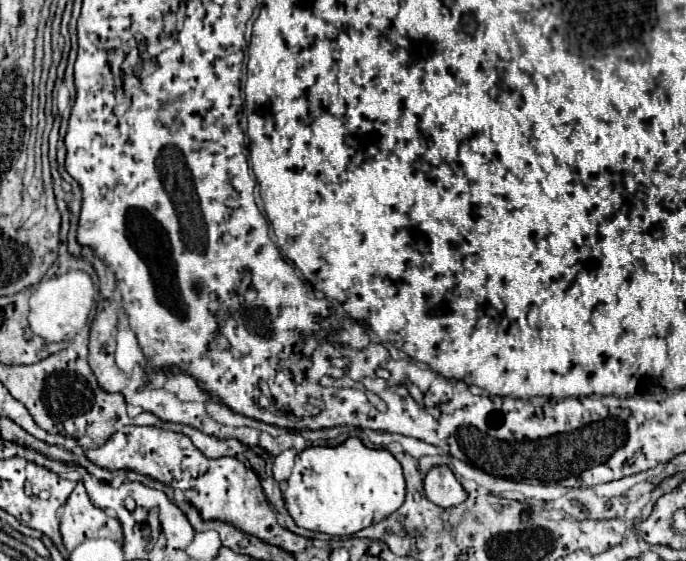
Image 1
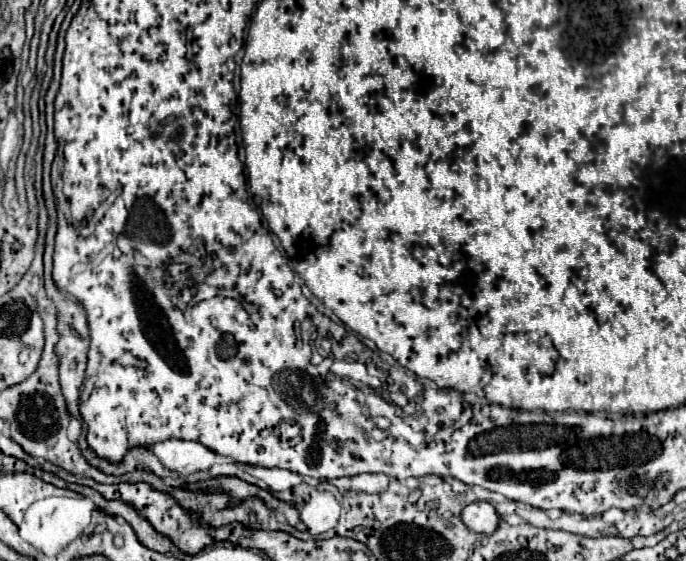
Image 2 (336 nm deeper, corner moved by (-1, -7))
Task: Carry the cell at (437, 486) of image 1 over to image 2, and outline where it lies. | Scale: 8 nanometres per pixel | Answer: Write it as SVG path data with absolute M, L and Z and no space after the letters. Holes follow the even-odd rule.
M475 502L465 506L465 510L461 512L461 518L473 532L493 534L499 526L497 510L489 502Z

